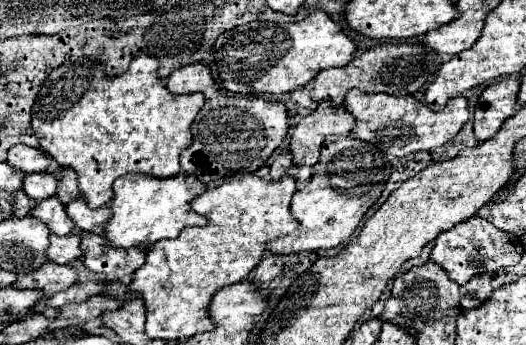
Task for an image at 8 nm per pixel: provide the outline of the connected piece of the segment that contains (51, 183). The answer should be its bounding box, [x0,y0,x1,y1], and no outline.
[23,173,59,201]

